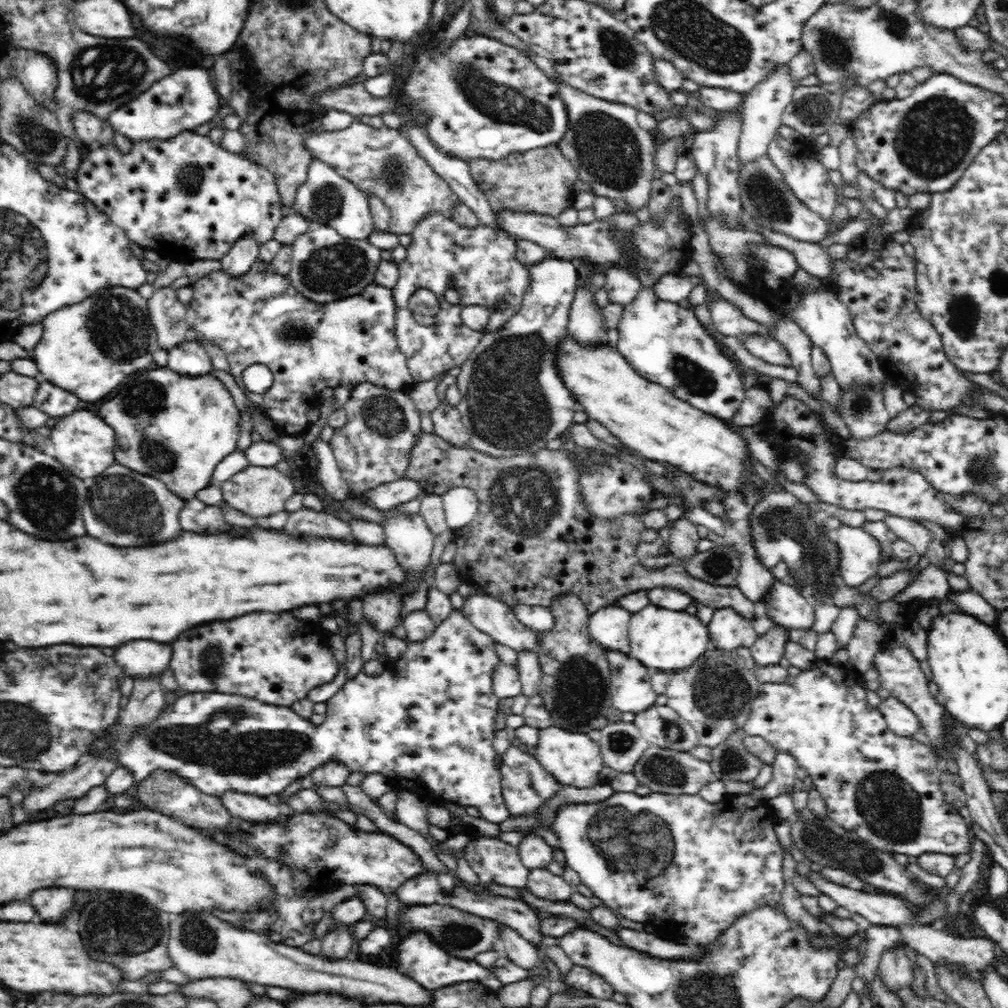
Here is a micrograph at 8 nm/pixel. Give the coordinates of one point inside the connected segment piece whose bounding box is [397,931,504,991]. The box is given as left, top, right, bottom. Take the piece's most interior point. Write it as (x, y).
(421, 958)

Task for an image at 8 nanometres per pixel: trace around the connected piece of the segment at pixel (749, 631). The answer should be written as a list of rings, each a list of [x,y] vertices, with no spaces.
[[[731,608],[714,609],[707,627],[714,646],[725,651],[750,648],[759,636],[752,627],[752,621]]]

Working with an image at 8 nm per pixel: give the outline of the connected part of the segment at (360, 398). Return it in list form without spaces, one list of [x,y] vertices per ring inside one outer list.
[[[357,383],[349,392],[345,402],[345,412],[348,416],[346,424],[334,430],[331,440],[338,468],[342,478],[350,487],[351,496],[362,498],[364,491],[381,484],[391,483],[405,478],[405,470],[409,465],[409,454],[413,443],[416,442],[417,433],[421,431],[422,413],[416,409],[414,401],[406,390],[390,390],[388,387],[376,386],[375,383]]]

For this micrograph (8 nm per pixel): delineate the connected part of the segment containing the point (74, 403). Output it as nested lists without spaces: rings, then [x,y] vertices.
[[[40,380],[33,406],[50,417],[69,416],[80,408],[80,400],[72,391],[64,390],[48,381]]]

